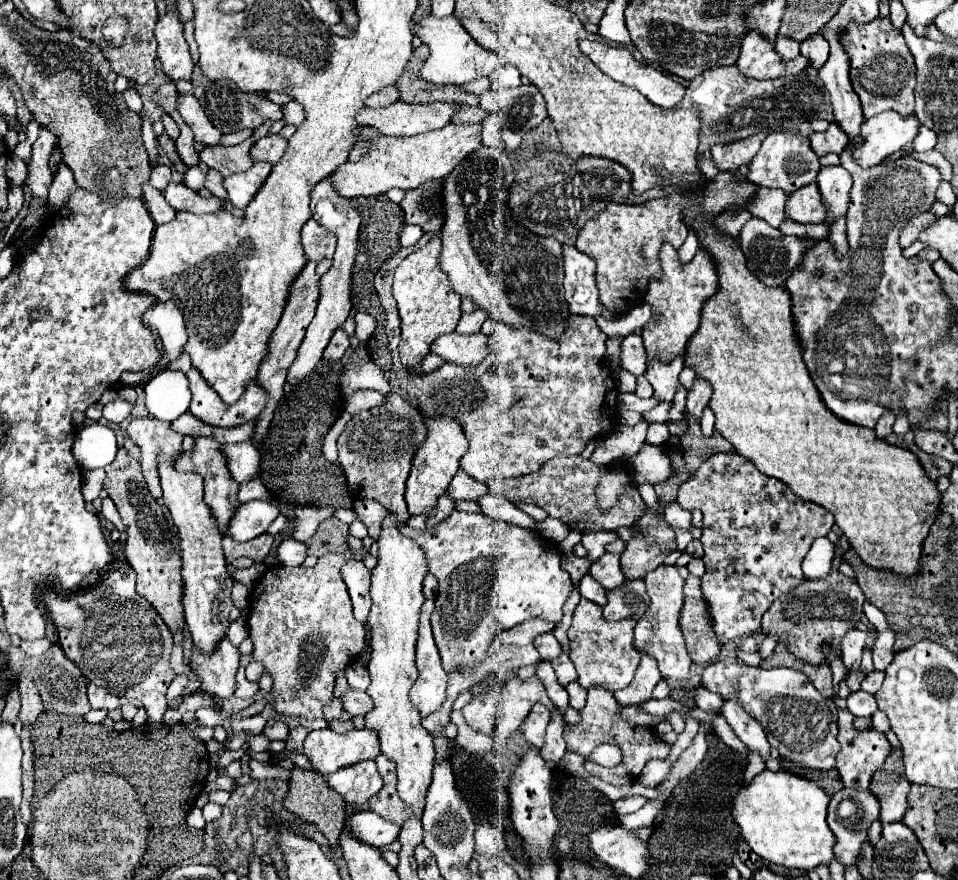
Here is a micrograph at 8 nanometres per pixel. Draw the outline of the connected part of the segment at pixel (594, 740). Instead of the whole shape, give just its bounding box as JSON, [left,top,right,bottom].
[563,687,670,786]

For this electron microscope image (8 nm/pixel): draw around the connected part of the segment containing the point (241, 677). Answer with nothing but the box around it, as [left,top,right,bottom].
[236,667,258,699]

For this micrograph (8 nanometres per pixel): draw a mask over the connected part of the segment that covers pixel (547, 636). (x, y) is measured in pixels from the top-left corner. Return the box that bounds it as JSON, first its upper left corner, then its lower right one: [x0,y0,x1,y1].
[534,633,562,661]

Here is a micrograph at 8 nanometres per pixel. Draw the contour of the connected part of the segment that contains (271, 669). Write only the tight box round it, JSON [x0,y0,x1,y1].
[248,549,368,719]

